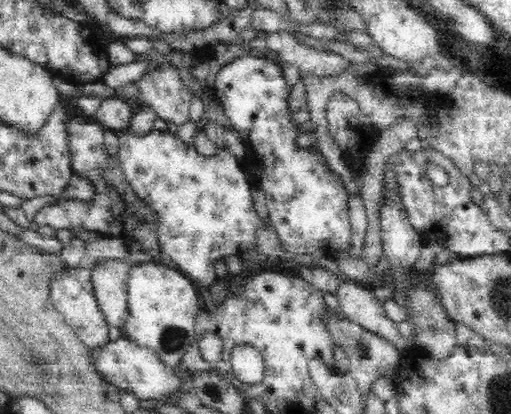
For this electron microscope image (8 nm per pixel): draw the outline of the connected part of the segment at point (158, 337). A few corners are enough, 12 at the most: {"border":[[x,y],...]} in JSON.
{"border":[[133,264],[118,327],[176,365],[195,342],[188,277]]}

